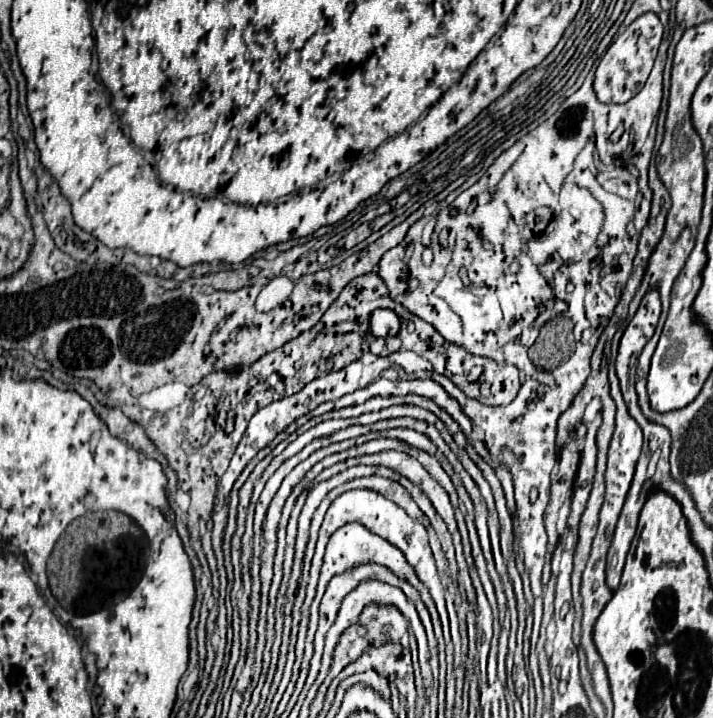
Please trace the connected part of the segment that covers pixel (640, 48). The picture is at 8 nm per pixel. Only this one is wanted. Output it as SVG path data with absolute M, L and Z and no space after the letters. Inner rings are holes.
M645 13L645 15L637 17L627 27L627 31L611 43L611 47L607 49L607 53L603 55L603 59L595 71L595 93L601 103L607 103L607 105L627 103L643 89L643 85L651 73L661 37L663 37L663 25L661 25L659 17L655 13Z

